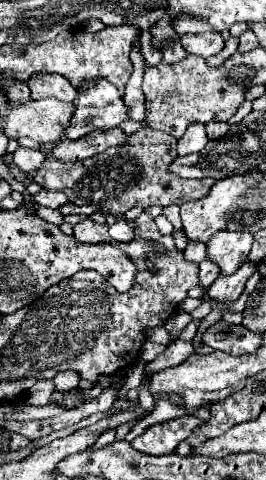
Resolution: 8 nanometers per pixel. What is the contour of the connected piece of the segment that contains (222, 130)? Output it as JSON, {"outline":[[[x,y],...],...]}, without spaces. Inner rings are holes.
{"outline":[[[214,121],[214,123],[206,125],[206,131],[208,131],[208,139],[216,141],[216,139],[222,139],[230,133],[230,125],[222,123],[222,121]]]}

